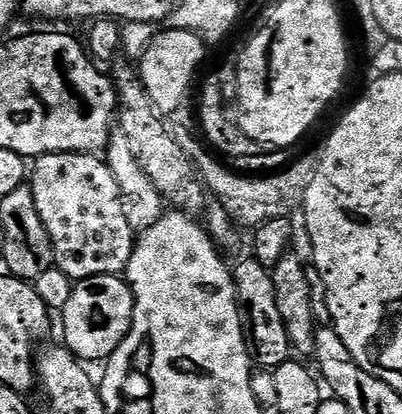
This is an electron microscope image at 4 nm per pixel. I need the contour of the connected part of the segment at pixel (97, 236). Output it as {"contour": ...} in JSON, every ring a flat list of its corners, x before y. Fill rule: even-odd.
{"contour":[[48,152,31,165,30,187,54,246,55,267,60,268,62,274,79,282,95,276,120,276,127,269,134,247,134,233,130,222,126,222,124,200,120,197,118,182,114,182,114,174,110,174,107,163,99,155,87,152]]}

